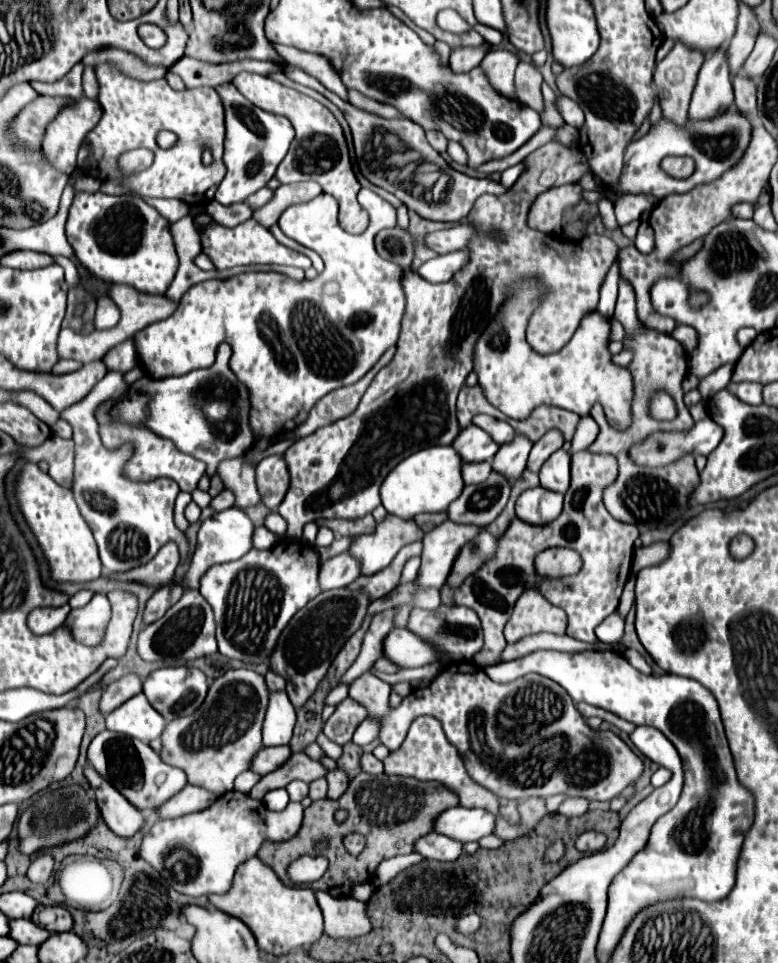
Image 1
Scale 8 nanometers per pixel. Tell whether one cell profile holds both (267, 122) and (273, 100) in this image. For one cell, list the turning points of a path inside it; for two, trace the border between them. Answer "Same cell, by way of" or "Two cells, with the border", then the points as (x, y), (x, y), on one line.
Two cells, with the border (236, 87), (255, 107), (275, 113), (276, 115), (283, 115), (292, 123), (292, 127), (295, 129), (295, 137), (291, 142), (288, 154), (284, 158)

